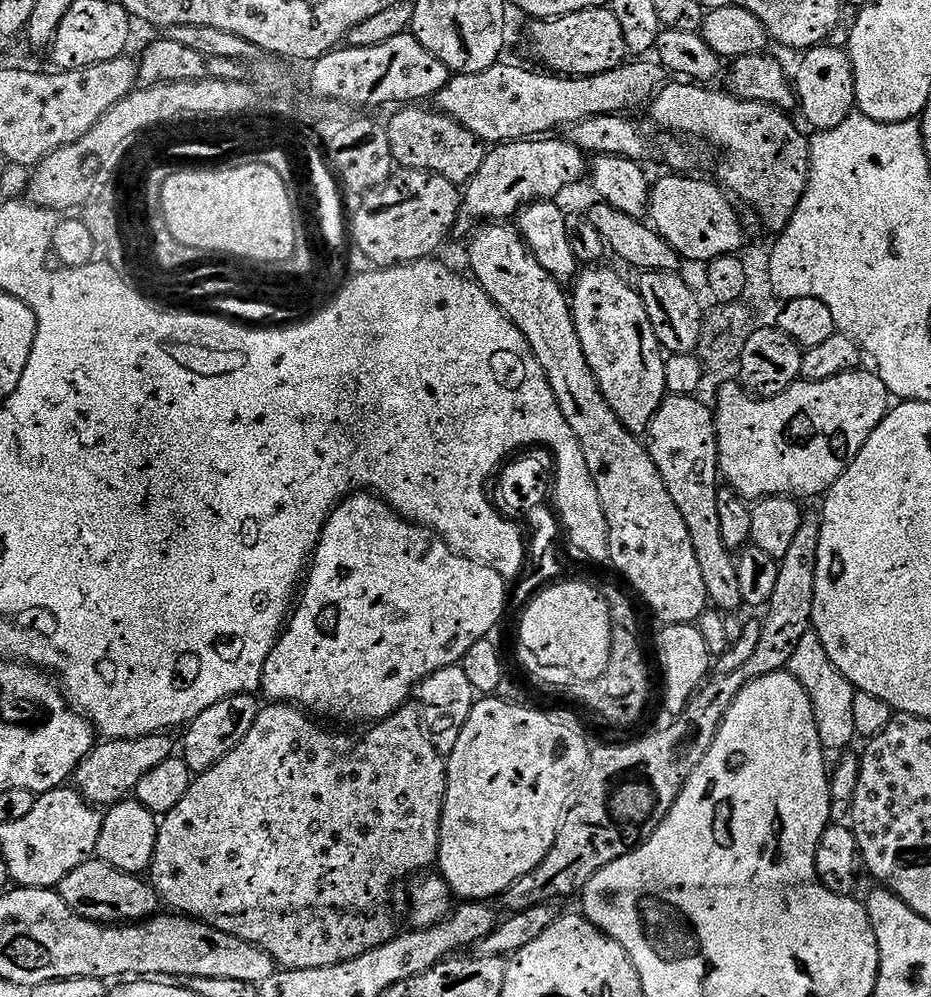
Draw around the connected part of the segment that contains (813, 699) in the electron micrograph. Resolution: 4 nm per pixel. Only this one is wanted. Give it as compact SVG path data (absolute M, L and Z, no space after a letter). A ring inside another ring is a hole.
M814 630L804 634L798 642L794 653L791 654L787 671L803 686L811 705L814 706L815 725L818 728L819 741L824 748L832 752L846 747L852 740L855 741L853 716L855 688L830 662L829 655L826 654L825 647Z

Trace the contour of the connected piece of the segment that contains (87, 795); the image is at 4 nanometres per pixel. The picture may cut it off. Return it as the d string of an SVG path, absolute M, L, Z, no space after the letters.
M157 734L143 736L133 740L110 740L105 739L97 743L85 760L76 768L74 773L74 787L89 804L97 806L111 806L120 801L129 799L130 794L135 793L138 782L154 766L166 762L174 754L171 735Z

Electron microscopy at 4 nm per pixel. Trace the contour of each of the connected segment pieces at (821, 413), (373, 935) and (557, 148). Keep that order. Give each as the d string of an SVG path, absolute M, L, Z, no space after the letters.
M864 371L843 372L825 380L801 379L771 398L750 398L739 383L722 385L720 397L714 403L714 431L719 475L725 481L728 479L727 487L748 502L765 497L823 497L836 485L836 479L848 467L852 457L859 454L870 434L874 434L890 411L886 386L875 371Z
M272 702L261 707L250 734L246 734L246 738L242 738L240 745L226 754L226 758L222 758L210 770L199 773L193 779L186 798L182 798L182 802L178 802L178 806L163 817L156 834L156 850L150 869L150 883L159 899L172 907L169 909L194 920L203 920L211 928L250 942L254 947L270 953L284 970L310 970L341 964L392 939L398 932L398 928L392 925L392 912L388 909L388 891L392 883L403 876L415 877L428 870L423 868L431 864L433 867L440 854L440 819L447 792L446 760L424 733L424 727L420 725L419 707L412 702L405 704L393 716L371 725L365 731L368 733L356 741L348 736L335 736L319 728L315 722L307 711L283 702Z
M529 138L495 145L485 155L478 174L462 192L463 219L476 222L504 222L520 209L537 202L548 202L586 172L586 156L567 138Z

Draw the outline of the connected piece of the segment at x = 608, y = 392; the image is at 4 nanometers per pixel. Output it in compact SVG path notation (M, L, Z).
M588 266L577 275L570 288L570 303L574 326L578 330L578 342L582 342L582 350L586 354L586 362L614 414L622 422L622 426L633 434L647 433L648 424L660 408L660 403L668 392L666 356L662 351L658 338L650 326L650 318L646 314L646 306L642 302L639 291L632 288L616 272L604 266Z

